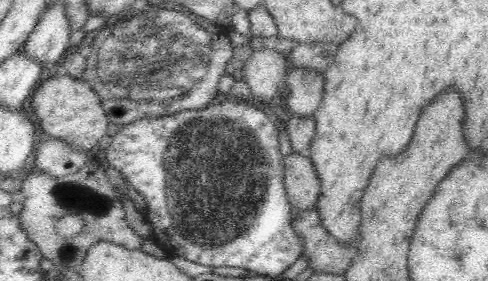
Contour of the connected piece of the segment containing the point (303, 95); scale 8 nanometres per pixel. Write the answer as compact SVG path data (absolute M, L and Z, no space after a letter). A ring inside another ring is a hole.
M290 68L285 81L290 90L287 106L292 117L314 116L324 94L324 73L306 68Z

